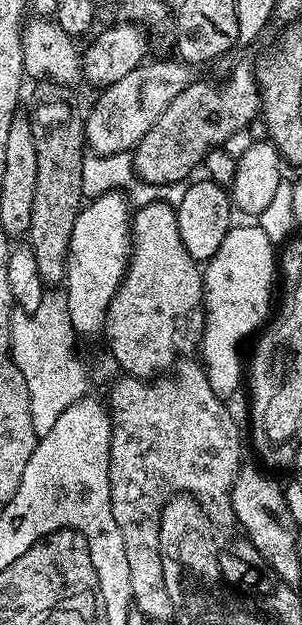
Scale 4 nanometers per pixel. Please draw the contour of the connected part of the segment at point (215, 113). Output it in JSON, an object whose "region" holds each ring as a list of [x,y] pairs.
{"region":[[[249,64],[238,65],[223,85],[209,85],[195,80],[152,123],[148,135],[132,150],[134,171],[139,181],[149,184],[176,184],[185,182],[194,168],[206,160],[206,153],[225,146],[230,135],[253,126],[254,117],[259,116],[262,94],[258,92],[258,81]]]}

